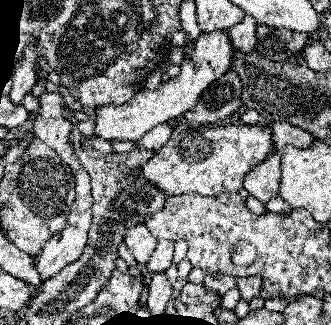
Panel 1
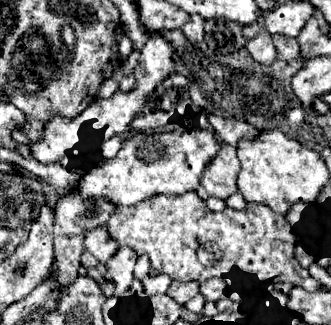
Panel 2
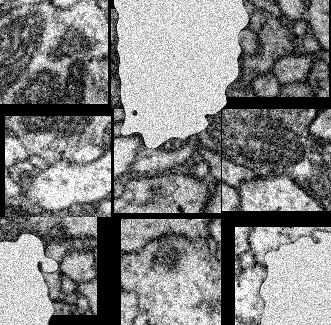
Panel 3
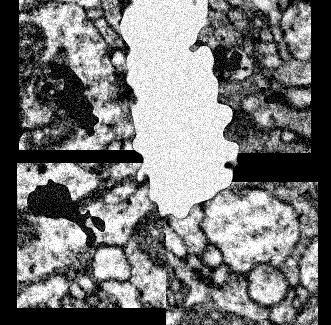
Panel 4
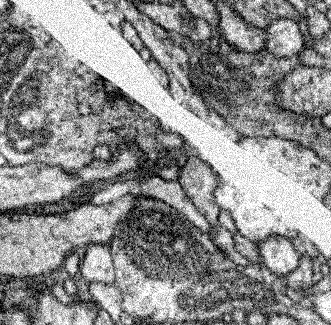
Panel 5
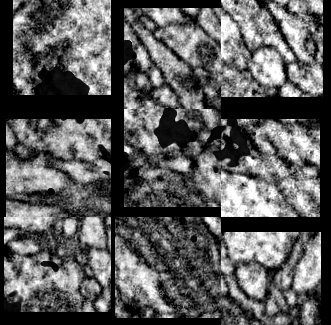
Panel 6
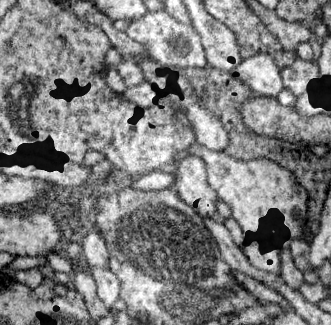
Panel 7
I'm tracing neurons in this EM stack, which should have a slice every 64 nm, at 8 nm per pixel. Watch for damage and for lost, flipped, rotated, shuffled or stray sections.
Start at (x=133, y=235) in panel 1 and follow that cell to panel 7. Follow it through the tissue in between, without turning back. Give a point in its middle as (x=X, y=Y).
(x=95, y=248)

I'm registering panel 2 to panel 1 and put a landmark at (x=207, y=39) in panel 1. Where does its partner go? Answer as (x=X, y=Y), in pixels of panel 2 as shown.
(x=157, y=42)

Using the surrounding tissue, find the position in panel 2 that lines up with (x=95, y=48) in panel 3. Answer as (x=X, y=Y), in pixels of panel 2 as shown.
(x=81, y=14)

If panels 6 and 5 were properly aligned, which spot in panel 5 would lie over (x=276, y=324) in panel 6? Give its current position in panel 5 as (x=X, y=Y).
(x=303, y=290)

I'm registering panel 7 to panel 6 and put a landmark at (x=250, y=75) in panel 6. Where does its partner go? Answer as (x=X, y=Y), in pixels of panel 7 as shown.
(x=251, y=82)

